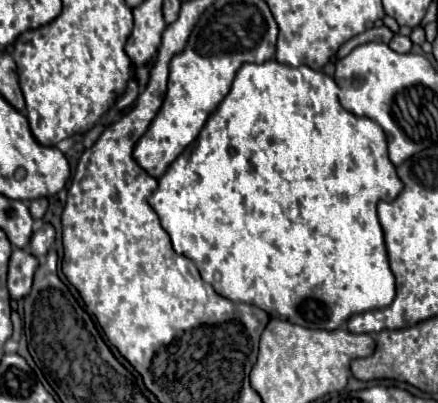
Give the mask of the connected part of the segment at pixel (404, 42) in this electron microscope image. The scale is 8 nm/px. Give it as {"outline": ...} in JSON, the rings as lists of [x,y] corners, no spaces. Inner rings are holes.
{"outline":[[[396,34],[388,46],[390,46],[392,50],[400,52],[400,54],[406,54],[406,52],[412,50],[412,40],[410,40],[408,36],[400,36],[400,34]]]}

